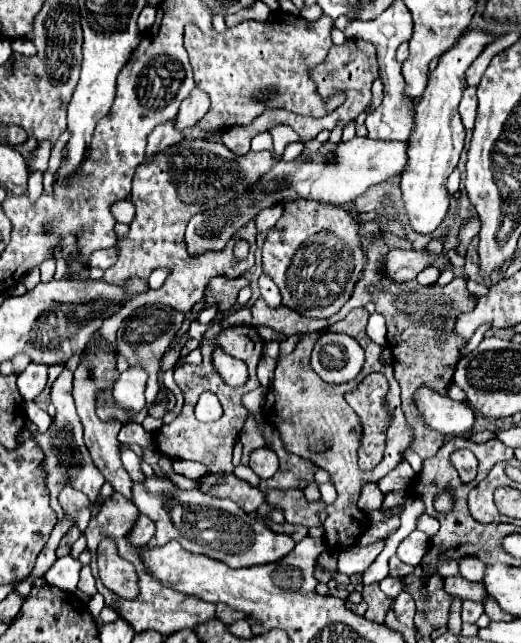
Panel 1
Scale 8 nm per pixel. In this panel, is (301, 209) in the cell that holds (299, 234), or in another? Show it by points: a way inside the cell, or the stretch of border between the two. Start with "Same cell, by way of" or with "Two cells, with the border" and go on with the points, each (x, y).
Same cell, by way of (301, 222)

